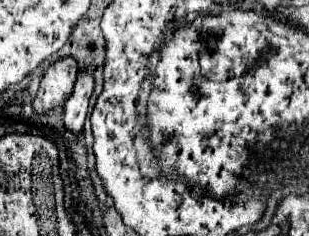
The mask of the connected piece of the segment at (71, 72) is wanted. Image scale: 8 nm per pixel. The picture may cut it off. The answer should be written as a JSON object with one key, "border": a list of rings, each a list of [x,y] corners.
{"border":[[[61,57],[47,67],[41,77],[39,93],[33,99],[33,107],[37,113],[49,113],[53,109],[63,109],[65,99],[73,91],[73,83],[77,77],[77,61],[73,57]]]}

